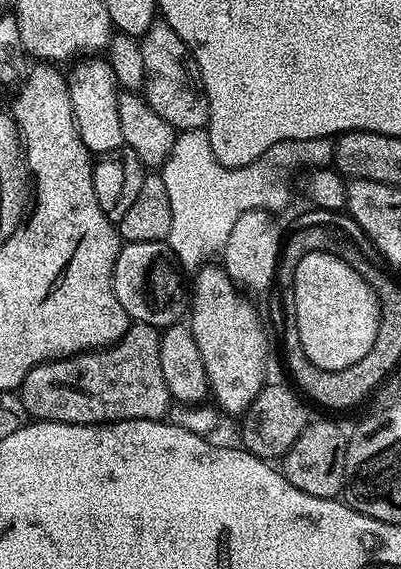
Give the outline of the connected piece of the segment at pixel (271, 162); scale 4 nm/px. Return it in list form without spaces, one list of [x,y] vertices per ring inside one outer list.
[[[200,131],[180,132],[171,149],[171,157],[167,157],[164,167],[159,174],[163,185],[167,185],[167,197],[171,197],[171,233],[167,240],[169,248],[182,268],[197,269],[206,262],[205,255],[212,251],[220,252],[225,246],[235,221],[248,211],[267,211],[278,213],[289,203],[289,182],[302,173],[308,173],[315,167],[328,167],[333,161],[334,140],[328,139],[288,139],[279,141],[263,153],[251,165],[246,167],[225,167],[218,163],[209,144],[209,132]]]

